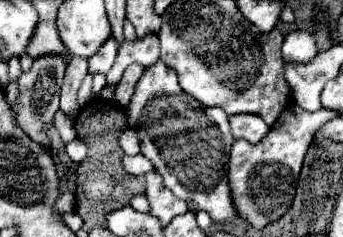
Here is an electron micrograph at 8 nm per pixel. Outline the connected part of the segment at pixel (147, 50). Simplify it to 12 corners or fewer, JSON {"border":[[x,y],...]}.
{"border":[[154,34],[124,42],[106,84],[116,86],[126,66],[138,62],[148,68],[158,60]]}

